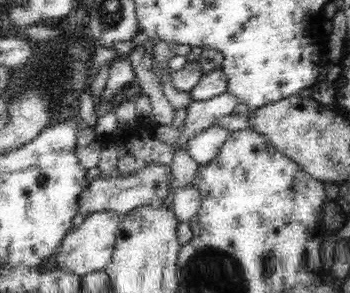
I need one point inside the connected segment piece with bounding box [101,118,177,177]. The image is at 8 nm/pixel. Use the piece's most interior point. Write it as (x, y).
(136, 148)

